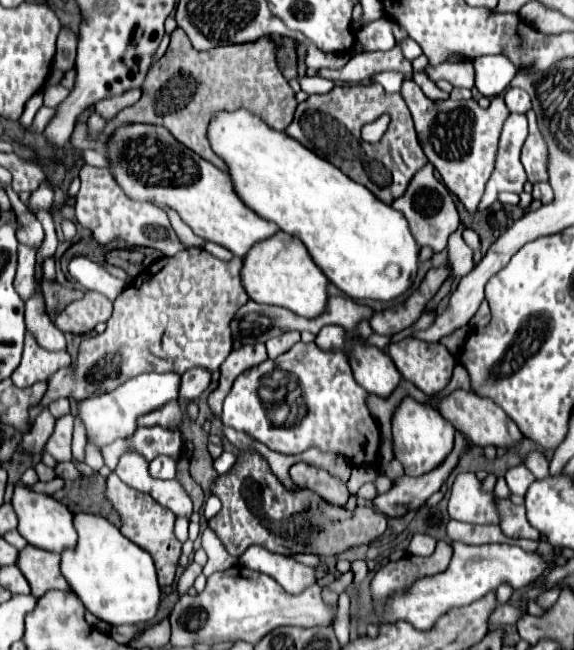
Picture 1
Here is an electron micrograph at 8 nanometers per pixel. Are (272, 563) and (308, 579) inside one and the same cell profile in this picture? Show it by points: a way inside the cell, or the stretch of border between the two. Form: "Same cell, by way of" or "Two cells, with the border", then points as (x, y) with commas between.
Same cell, by way of (277, 558), (292, 584)

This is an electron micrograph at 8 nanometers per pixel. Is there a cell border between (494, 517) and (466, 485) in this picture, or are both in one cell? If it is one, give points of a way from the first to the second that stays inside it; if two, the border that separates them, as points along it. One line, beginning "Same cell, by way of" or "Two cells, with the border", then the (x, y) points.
Same cell, by way of (480, 501)

